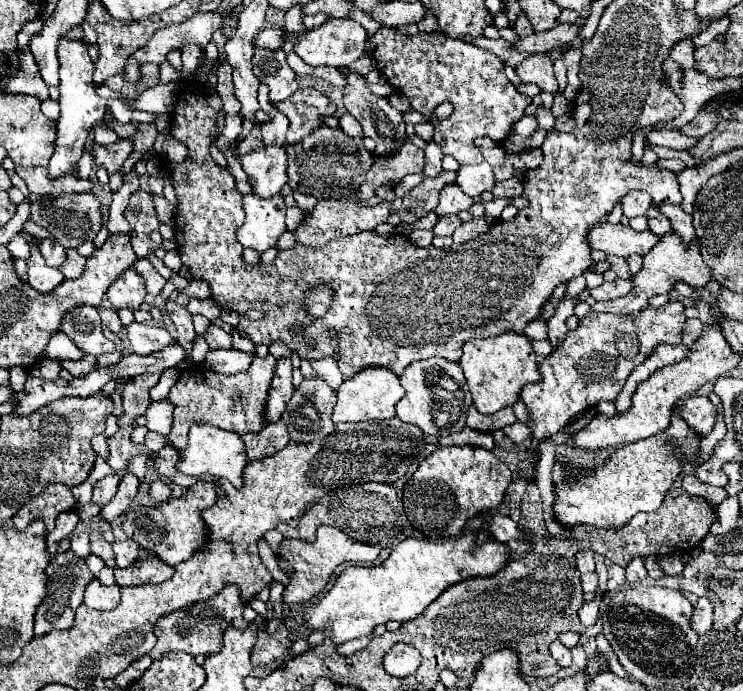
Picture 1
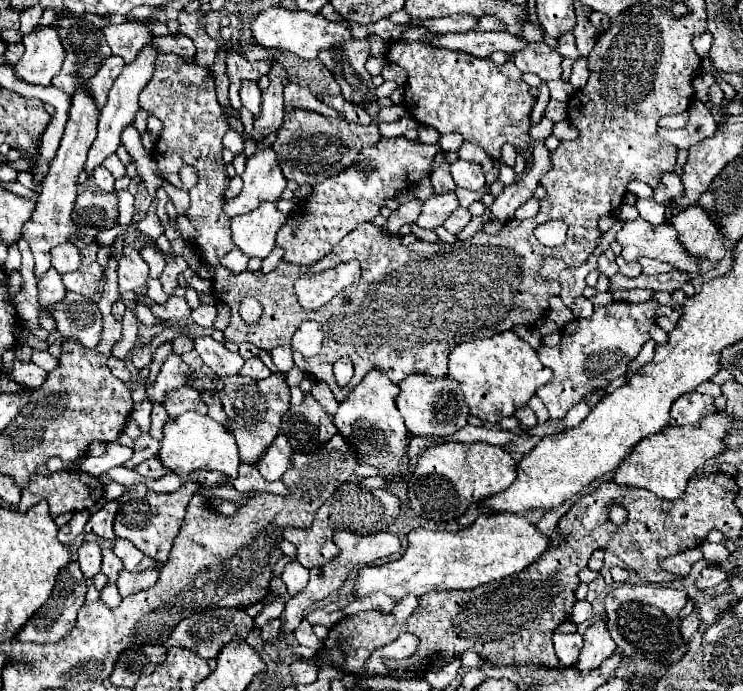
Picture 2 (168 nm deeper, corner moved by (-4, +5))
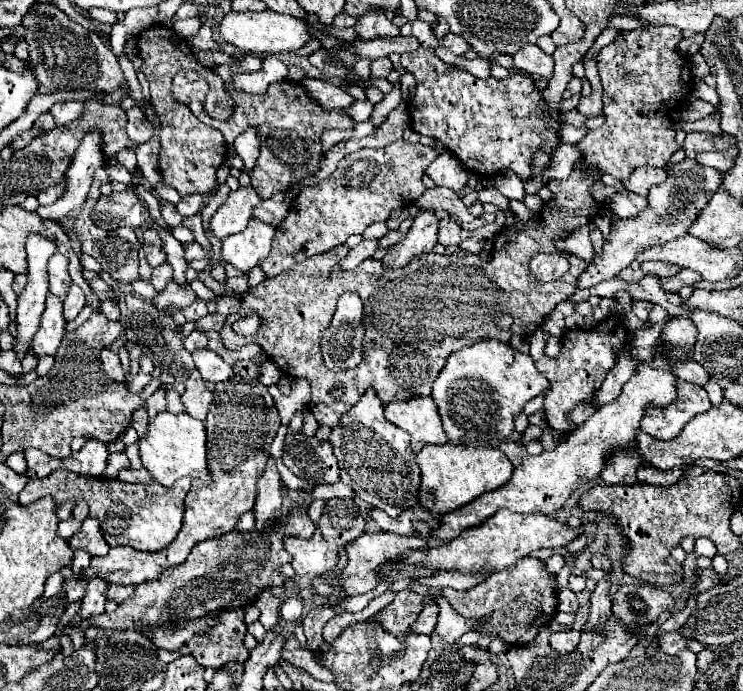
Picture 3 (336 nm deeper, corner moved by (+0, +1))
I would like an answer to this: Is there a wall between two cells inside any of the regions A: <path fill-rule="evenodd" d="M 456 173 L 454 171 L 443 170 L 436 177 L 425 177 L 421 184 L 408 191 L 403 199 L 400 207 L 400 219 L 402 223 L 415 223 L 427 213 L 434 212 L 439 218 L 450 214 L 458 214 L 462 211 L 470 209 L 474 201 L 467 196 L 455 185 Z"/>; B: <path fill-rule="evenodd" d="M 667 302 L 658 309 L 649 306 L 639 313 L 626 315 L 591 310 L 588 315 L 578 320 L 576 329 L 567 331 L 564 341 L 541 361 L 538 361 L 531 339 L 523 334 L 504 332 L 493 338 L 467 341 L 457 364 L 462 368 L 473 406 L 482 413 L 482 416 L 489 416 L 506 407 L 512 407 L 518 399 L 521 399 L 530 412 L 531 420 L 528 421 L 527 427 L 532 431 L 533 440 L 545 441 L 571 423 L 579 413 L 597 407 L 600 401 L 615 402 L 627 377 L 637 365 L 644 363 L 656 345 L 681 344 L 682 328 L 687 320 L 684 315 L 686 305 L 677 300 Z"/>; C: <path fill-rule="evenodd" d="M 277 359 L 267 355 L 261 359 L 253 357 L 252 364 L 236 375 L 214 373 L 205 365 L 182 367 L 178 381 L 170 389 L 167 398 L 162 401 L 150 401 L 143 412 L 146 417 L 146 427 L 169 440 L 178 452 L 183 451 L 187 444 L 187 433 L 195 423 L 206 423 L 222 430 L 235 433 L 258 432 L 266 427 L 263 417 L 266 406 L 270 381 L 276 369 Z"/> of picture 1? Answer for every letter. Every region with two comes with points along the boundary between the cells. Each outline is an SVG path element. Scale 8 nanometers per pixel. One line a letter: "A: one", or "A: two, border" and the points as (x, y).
A: two, border (454, 184), (449, 183), (438, 194), (433, 210)
B: two, border (539, 361), (537, 368), (541, 376), (537, 381), (527, 383), (520, 390), (520, 398)
C: two, border (167, 398), (173, 406), (172, 420), (167, 438)

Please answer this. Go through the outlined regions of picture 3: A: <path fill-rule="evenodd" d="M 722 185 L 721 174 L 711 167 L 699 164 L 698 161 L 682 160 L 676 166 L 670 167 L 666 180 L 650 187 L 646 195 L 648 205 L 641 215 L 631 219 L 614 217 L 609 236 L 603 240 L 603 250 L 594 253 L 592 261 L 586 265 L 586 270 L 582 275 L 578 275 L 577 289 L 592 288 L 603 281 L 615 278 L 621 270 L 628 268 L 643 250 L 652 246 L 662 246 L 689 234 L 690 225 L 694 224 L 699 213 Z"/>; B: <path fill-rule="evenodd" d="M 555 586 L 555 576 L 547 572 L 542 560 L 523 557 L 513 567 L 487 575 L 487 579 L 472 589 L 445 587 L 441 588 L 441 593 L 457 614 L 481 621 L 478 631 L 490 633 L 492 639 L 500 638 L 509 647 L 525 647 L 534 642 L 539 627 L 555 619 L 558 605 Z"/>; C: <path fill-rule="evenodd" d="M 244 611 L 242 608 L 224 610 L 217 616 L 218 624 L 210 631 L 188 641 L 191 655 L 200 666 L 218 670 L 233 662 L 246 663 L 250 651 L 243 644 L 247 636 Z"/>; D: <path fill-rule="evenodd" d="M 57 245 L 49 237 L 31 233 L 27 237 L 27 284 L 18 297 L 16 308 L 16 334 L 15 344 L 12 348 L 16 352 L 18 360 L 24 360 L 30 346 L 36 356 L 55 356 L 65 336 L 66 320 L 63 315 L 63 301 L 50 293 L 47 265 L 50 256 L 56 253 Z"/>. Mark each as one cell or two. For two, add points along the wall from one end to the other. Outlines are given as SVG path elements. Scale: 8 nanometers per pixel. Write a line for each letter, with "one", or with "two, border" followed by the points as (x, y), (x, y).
A: one
B: one
C: one
D: two, border (50, 293), (45, 299), (45, 307), (31, 341), (32, 346)

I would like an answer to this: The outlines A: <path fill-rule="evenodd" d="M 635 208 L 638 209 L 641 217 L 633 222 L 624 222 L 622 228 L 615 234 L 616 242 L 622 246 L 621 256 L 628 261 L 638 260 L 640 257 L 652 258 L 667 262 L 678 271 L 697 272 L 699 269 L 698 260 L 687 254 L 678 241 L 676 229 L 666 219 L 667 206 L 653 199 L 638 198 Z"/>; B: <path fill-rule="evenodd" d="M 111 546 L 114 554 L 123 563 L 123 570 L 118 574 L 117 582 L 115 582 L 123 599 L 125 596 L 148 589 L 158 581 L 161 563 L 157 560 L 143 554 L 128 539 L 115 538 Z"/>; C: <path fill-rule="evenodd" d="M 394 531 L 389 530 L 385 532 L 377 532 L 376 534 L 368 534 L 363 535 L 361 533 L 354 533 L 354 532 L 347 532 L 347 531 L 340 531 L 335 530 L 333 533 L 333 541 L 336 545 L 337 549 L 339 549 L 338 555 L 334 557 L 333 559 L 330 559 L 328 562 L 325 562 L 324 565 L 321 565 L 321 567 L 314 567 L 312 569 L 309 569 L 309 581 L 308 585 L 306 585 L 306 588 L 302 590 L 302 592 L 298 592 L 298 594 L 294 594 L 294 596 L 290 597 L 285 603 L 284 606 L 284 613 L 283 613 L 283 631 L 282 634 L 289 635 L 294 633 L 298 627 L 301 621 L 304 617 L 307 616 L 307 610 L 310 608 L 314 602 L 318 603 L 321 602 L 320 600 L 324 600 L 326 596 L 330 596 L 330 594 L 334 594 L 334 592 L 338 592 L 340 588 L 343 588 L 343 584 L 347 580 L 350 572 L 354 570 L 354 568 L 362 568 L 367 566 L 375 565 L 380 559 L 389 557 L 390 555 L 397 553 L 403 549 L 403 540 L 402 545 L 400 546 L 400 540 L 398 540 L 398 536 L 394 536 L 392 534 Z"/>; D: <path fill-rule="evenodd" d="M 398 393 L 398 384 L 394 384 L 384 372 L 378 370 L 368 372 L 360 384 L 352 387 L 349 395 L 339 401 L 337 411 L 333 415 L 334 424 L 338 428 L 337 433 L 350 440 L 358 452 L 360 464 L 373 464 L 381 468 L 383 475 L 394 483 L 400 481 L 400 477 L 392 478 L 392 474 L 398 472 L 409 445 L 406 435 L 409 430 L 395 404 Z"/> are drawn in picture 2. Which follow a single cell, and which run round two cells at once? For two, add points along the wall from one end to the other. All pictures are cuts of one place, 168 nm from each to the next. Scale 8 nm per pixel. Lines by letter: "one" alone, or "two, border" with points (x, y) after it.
A: two, border (641, 218), (654, 225), (667, 223)
B: two, border (158, 567), (148, 567), (141, 571), (123, 569)
C: one
D: one

